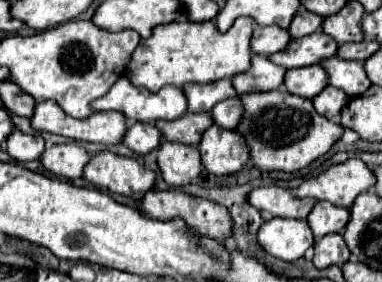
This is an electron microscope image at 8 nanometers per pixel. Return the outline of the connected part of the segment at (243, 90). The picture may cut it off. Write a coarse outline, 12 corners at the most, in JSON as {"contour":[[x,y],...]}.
{"contour":[[254,56],[232,84],[238,94],[282,88],[286,68]]}

